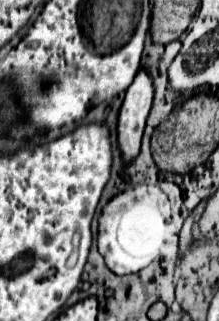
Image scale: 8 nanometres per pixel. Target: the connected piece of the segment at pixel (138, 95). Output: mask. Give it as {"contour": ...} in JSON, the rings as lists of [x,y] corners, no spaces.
{"contour":[[[143,68],[137,72],[133,84],[129,86],[123,106],[119,110],[117,134],[119,134],[119,148],[125,160],[133,160],[139,154],[145,122],[153,106],[153,96],[155,96],[153,76]]]}

